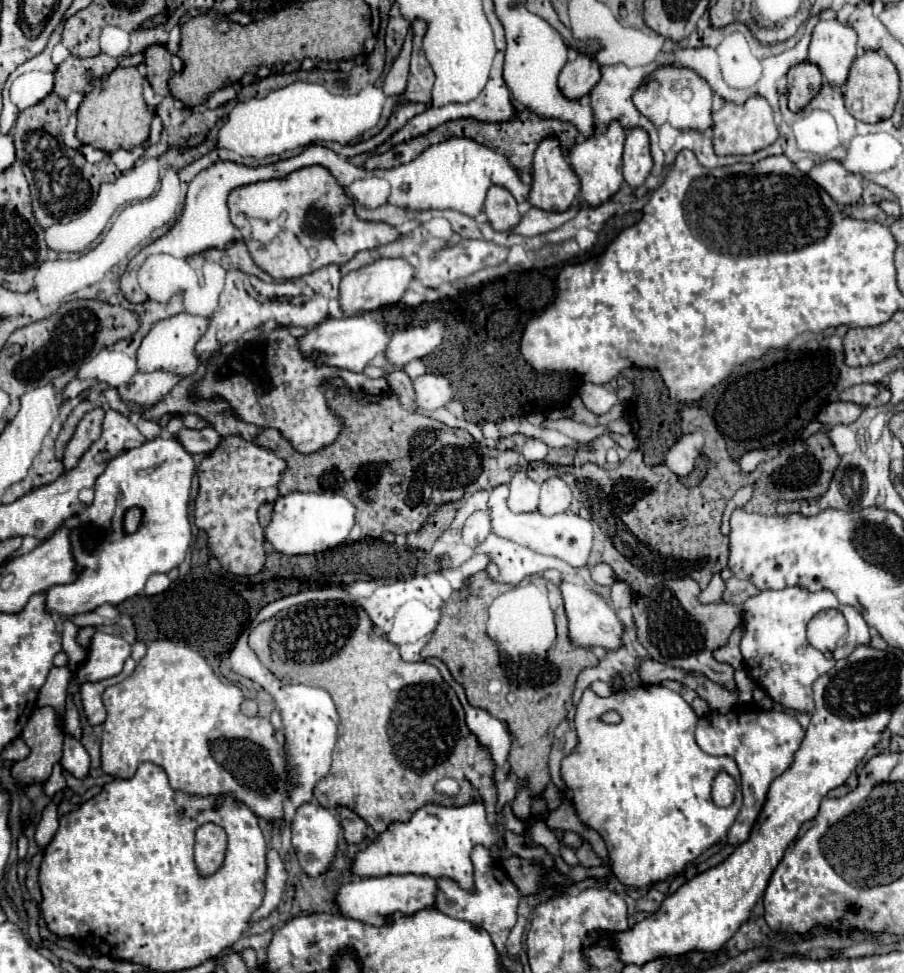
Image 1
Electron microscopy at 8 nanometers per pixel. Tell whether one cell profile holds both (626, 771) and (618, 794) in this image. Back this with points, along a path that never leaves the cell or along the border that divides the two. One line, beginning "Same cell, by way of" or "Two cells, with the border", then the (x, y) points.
Same cell, by way of (618, 780)

